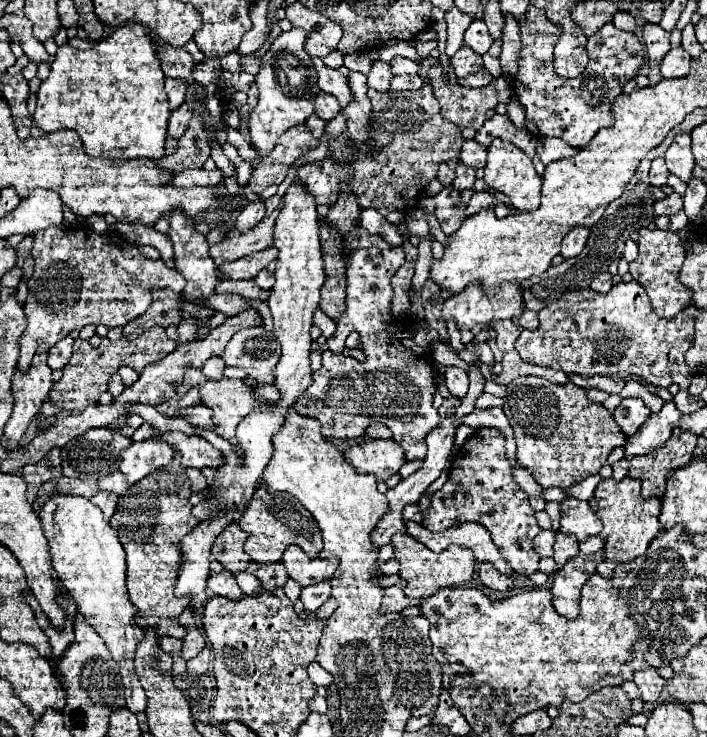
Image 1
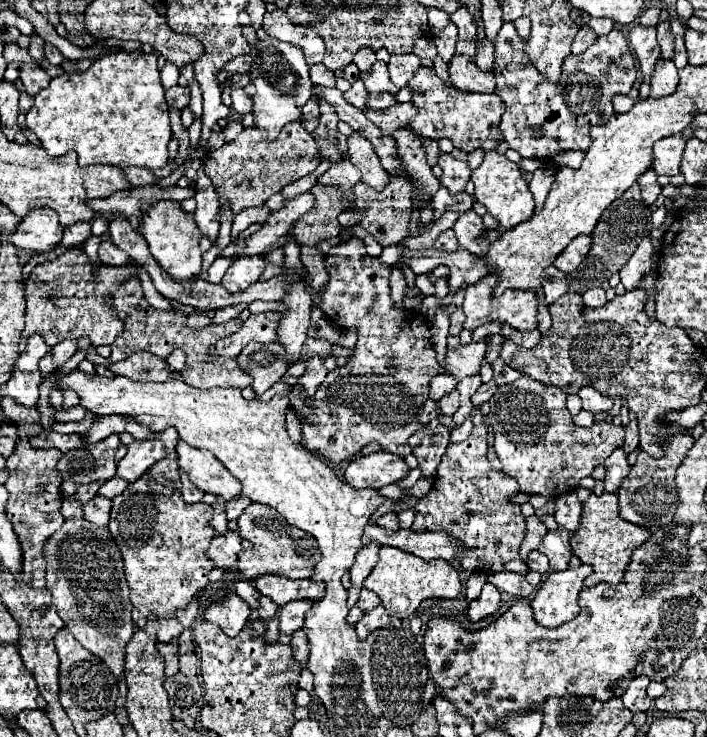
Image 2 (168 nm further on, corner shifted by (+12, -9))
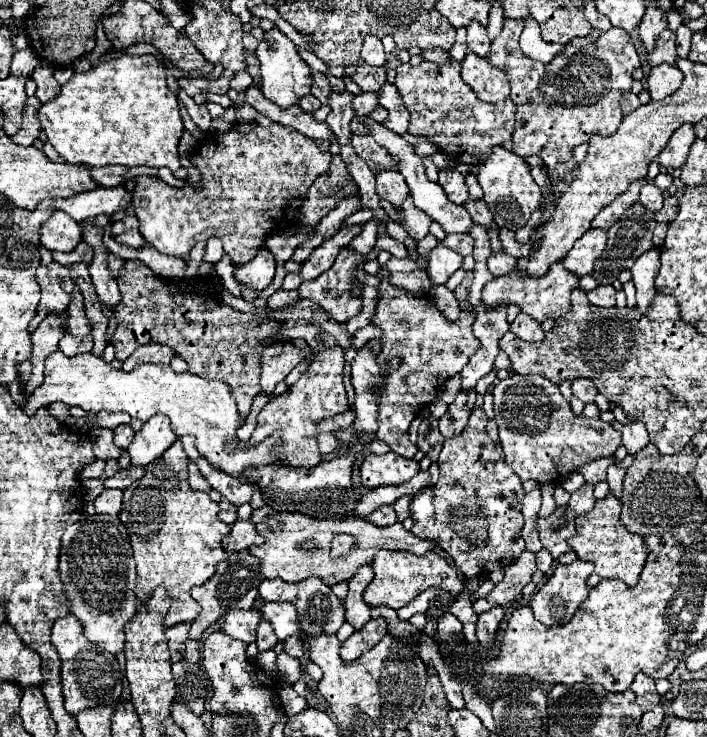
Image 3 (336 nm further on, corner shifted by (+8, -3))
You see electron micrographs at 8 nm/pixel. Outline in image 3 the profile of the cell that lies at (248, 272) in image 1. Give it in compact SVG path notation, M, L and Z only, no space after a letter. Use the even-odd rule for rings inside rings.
M264 249L264 251L260 251L260 255L256 255L250 263L238 267L238 271L236 271L236 281L244 283L248 289L264 291L264 289L272 283L274 271L276 271L274 255L272 255L268 249Z

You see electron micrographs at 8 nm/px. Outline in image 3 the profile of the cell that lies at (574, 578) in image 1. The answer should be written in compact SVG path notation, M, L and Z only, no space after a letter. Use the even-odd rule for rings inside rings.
M588 561L558 565L548 583L530 601L536 619L548 627L568 623L580 603L588 597L586 579L592 571L594 563Z

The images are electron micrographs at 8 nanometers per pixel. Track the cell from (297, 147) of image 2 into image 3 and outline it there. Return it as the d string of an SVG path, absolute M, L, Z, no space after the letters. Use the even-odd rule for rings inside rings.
M236 123L236 125L234 125L230 131L226 131L226 133L216 133L216 131L206 133L206 137L200 139L198 145L192 149L192 153L190 153L190 163L200 171L200 187L198 187L198 189L194 189L192 185L184 185L182 189L174 189L174 187L168 187L168 185L166 185L162 179L158 179L158 177L148 177L148 175L136 177L136 187L134 187L134 193L132 193L132 207L134 207L134 213L136 213L138 221L140 221L140 233L142 233L142 237L146 239L146 243L150 243L152 247L156 247L160 253L164 253L164 255L176 255L176 257L186 255L186 253L194 247L194 243L198 243L200 239L218 237L218 239L224 243L226 255L228 255L234 263L238 263L238 265L240 265L240 263L248 263L252 257L256 257L258 251L260 251L262 247L266 247L266 239L268 239L272 233L276 233L276 231L280 231L280 229L286 229L286 227L292 223L294 213L302 207L302 201L308 197L308 189L310 189L310 185L314 183L314 179L316 179L318 175L330 173L330 153L322 153L322 151L318 149L318 145L316 145L314 139L308 139L306 135L300 135L300 133L298 133L296 129L292 129L292 127L280 127L278 123L272 123L270 127L262 127L262 125L258 125L258 123Z

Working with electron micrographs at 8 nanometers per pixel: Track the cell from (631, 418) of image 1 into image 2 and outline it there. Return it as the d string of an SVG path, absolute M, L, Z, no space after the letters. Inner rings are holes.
M632 419L632 421L624 427L624 431L626 431L624 451L626 451L626 453L630 453L630 451L634 451L634 449L638 447L638 423Z

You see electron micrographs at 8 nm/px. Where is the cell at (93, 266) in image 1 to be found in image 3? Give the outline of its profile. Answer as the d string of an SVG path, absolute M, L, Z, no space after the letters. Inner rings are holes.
M50 263L46 267L40 265L38 271L36 271L36 281L40 285L42 299L40 299L36 317L30 323L30 333L34 333L38 323L46 315L50 315L52 311L66 317L66 309L68 309L68 303L70 303L70 293L74 289L74 281L70 277L68 267L58 265L58 263Z

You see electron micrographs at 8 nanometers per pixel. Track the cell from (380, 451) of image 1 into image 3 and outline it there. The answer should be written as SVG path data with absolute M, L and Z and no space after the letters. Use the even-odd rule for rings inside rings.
M370 453L360 467L360 477L364 487L380 487L380 485L396 485L412 479L420 471L418 461L404 459L396 453L374 455Z

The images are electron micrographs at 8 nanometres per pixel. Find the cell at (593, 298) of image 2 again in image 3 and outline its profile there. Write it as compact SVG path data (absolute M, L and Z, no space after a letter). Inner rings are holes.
M600 285L594 291L588 291L588 301L598 307L614 307L616 305L616 289L612 285Z

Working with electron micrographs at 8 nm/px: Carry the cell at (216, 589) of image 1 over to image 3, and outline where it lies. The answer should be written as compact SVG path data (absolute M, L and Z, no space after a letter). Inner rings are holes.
M256 609L228 611L228 615L224 615L224 633L230 635L232 639L238 639L250 645L256 641L256 629L260 621L262 617Z

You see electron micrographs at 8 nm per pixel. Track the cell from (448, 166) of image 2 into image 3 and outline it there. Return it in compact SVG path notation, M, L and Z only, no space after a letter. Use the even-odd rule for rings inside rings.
M456 169L452 171L440 171L440 179L438 183L442 185L444 193L448 195L448 199L456 205L464 205L468 201L468 189L464 183L464 175L458 173Z

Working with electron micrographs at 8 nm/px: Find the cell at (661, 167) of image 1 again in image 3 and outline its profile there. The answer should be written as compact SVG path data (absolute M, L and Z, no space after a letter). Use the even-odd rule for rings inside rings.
M648 179L646 185L642 187L642 193L640 193L640 205L644 205L648 211L656 213L662 209L662 203L664 203L662 191L654 185L652 179Z

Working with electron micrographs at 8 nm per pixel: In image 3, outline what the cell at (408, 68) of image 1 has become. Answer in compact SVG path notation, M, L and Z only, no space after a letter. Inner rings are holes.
M346 67L346 77L350 77L362 91L380 91L380 87L386 83L386 67Z

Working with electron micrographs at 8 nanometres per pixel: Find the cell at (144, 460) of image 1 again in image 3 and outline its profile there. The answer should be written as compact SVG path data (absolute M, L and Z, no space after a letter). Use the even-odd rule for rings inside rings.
M154 415L144 423L144 427L136 433L134 441L126 449L132 457L132 465L148 465L158 459L172 443L176 441L174 431L170 429L170 421L166 415Z

